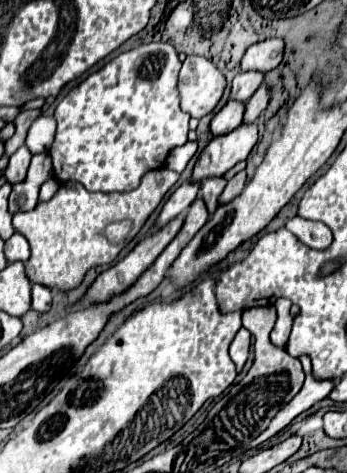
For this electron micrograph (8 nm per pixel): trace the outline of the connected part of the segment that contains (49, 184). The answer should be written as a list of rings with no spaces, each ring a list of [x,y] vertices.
[[[47,179],[43,185],[41,185],[41,189],[39,189],[39,201],[49,201],[55,193],[57,193],[57,189],[59,189],[59,181],[57,179]]]

